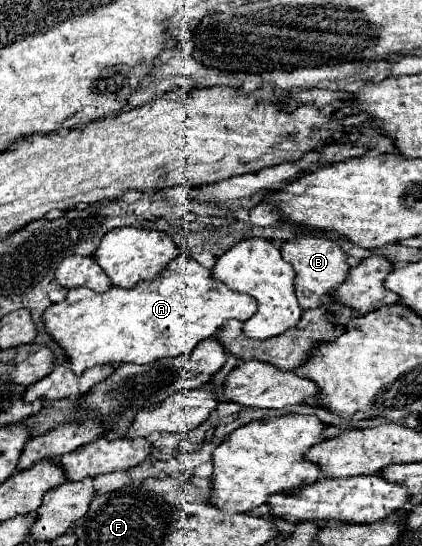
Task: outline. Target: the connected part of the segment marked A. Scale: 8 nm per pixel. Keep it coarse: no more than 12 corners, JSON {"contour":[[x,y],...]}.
{"contour":[[180,255],[42,313],[80,375],[190,353],[256,311]]}

